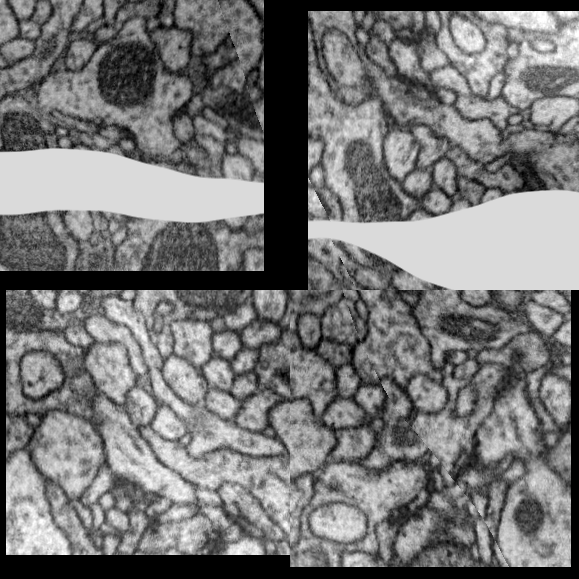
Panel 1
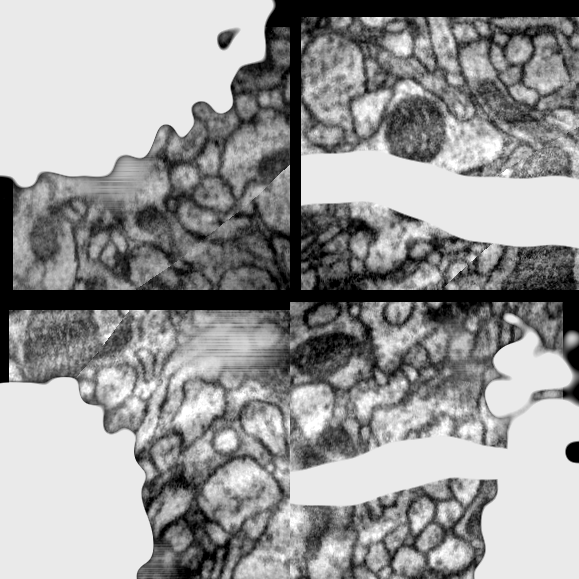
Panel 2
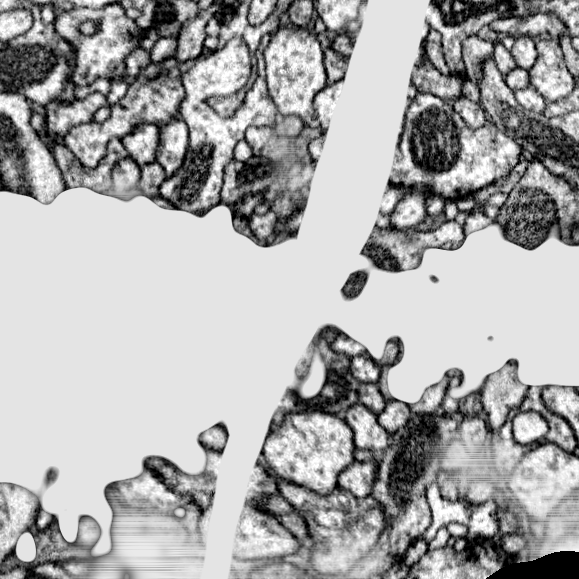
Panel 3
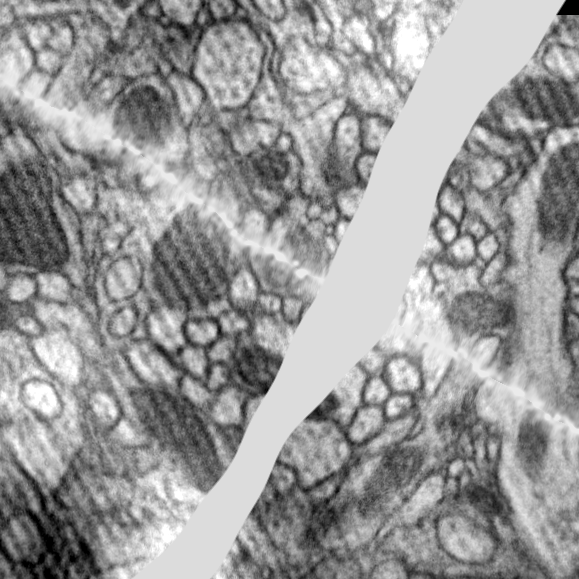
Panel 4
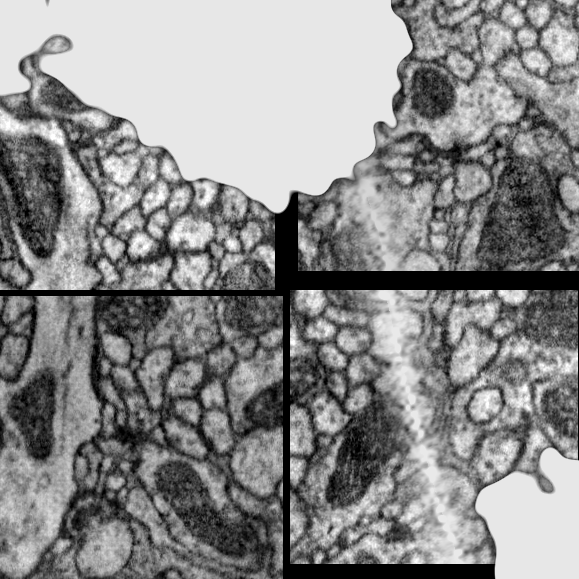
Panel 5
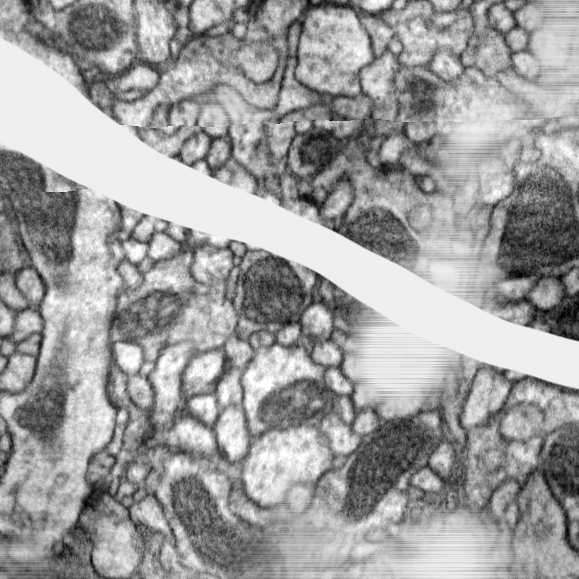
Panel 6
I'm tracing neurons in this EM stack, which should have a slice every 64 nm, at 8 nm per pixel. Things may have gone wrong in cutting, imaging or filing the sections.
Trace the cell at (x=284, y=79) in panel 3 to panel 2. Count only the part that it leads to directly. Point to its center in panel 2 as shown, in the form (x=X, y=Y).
(x=333, y=72)

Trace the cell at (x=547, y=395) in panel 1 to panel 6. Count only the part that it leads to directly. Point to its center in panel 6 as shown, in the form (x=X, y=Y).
(x=16, y=378)

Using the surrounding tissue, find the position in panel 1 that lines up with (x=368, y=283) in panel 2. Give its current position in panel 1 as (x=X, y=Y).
(x=169, y=162)

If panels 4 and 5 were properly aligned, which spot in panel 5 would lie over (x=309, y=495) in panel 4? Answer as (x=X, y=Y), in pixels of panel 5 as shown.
(x=264, y=509)

